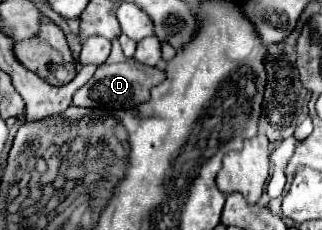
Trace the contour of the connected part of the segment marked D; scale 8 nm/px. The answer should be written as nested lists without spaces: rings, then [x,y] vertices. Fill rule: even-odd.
[[[118,38],[112,41],[112,54],[108,60],[98,66],[96,74],[74,94],[74,106],[84,106],[84,108],[100,108],[106,112],[114,110],[124,110],[124,108],[134,108],[140,102],[146,102],[150,98],[150,88],[158,86],[166,78],[164,70],[144,66],[136,62],[134,58],[124,58]]]

